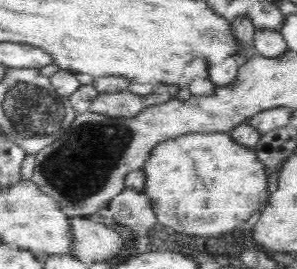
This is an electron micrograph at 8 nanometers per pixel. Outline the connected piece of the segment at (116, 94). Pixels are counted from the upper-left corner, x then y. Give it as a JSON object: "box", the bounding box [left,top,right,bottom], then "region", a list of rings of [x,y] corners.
{"box":[90,86,174,117],"region":[[[162,86],[160,89],[151,92],[134,92],[128,90],[101,91],[92,99],[90,111],[111,117],[134,117],[140,111],[144,111],[150,105],[166,103],[174,98],[174,90],[168,86]]]}

